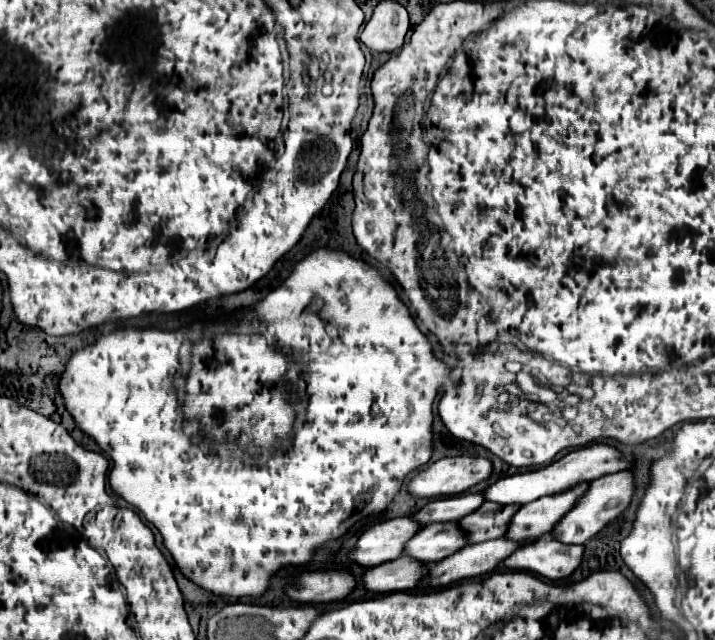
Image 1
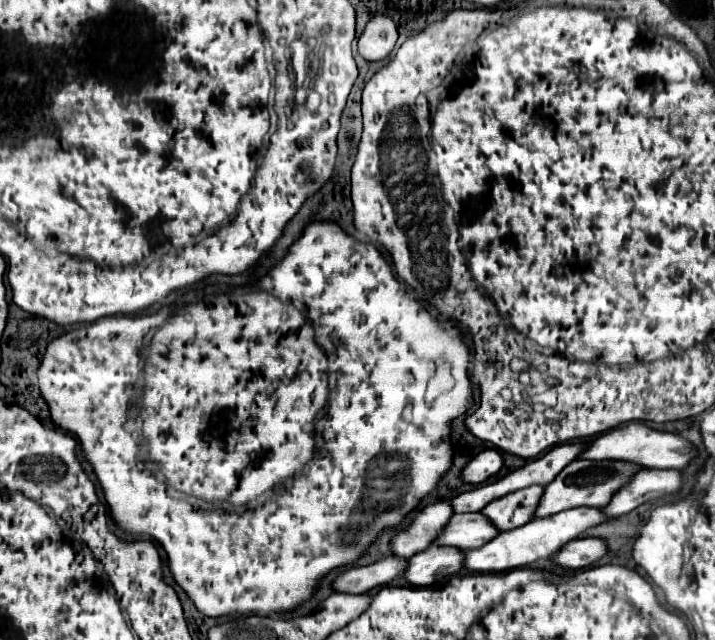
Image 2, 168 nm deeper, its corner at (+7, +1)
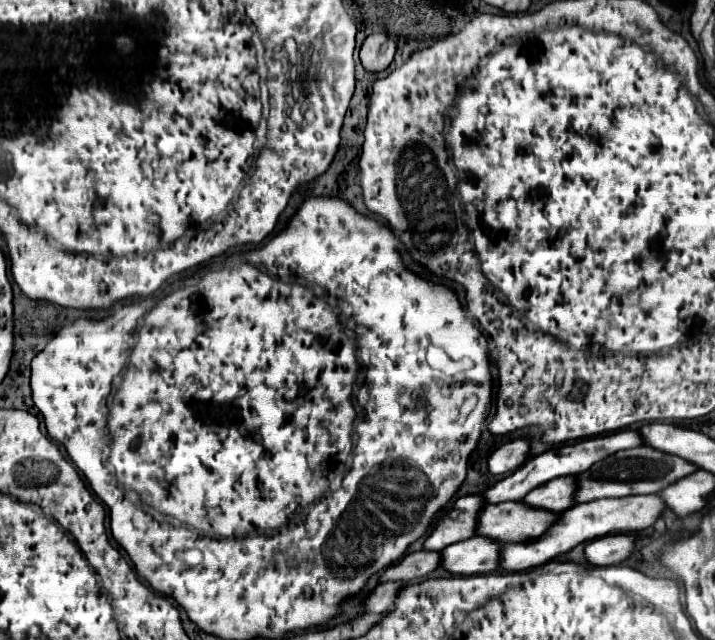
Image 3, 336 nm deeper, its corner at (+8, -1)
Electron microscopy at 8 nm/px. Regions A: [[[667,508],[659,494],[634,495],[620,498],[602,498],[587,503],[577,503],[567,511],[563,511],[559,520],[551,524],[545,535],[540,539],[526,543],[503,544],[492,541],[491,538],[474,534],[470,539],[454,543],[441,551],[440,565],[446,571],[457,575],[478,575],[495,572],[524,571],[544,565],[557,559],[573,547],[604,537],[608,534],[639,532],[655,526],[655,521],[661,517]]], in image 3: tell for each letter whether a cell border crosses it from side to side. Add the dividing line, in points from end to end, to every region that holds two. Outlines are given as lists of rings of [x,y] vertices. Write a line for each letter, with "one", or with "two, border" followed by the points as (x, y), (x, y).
A: two, border (504, 544), (498, 558), (498, 569), (500, 571)

